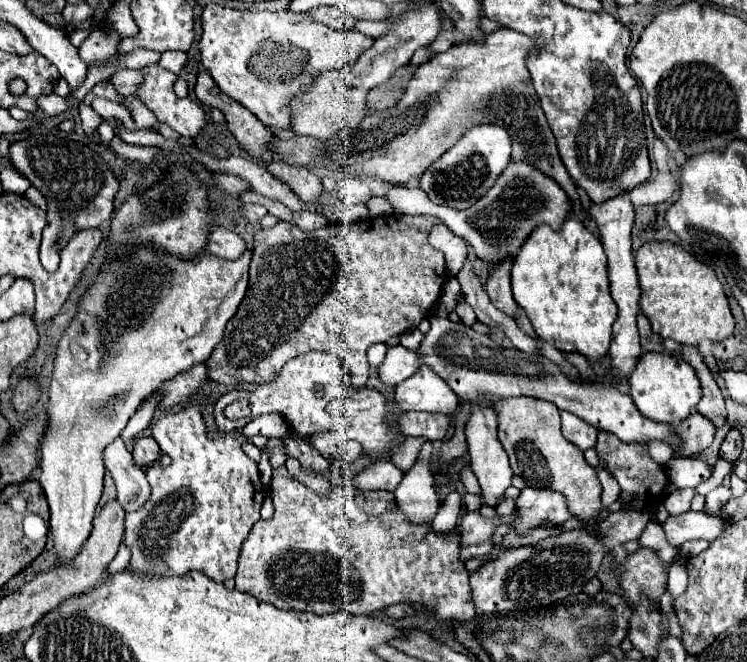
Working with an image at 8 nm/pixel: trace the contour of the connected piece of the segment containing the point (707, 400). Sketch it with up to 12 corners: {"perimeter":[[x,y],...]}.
{"perimeter":[[683,347],[703,387],[697,413],[721,427],[727,419],[723,393],[697,347]]}

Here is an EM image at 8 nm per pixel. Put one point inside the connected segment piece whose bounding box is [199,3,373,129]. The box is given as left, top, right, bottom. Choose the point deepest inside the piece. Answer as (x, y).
(229, 36)

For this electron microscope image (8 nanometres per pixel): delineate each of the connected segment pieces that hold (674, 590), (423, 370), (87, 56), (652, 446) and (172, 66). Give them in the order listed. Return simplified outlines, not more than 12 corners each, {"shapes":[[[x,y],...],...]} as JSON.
{"shapes":[[[685,563],[669,565],[669,591],[679,597],[687,585]],[[427,365],[395,387],[411,411],[453,415],[459,397]],[[115,29],[89,33],[83,61],[105,61],[117,51]],[[661,439],[649,441],[649,453],[661,465],[673,457],[673,449]],[[165,51],[159,65],[179,75],[187,53]]]}

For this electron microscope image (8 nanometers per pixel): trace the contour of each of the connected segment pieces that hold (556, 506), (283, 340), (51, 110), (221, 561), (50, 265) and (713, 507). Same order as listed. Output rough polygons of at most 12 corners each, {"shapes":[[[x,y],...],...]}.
{"shapes":[[[523,487],[515,499],[517,535],[569,519],[565,497]],[[431,215],[255,235],[249,289],[207,359],[271,383],[419,325],[447,281]],[[55,93],[39,95],[37,105],[49,115],[63,113],[69,105]],[[189,405],[125,517],[133,573],[235,577],[261,519],[257,463]],[[23,137],[9,161],[47,201],[41,263],[111,219],[119,181],[91,147]],[[717,487],[707,495],[705,509],[719,517],[719,509],[731,497],[729,487]]]}

